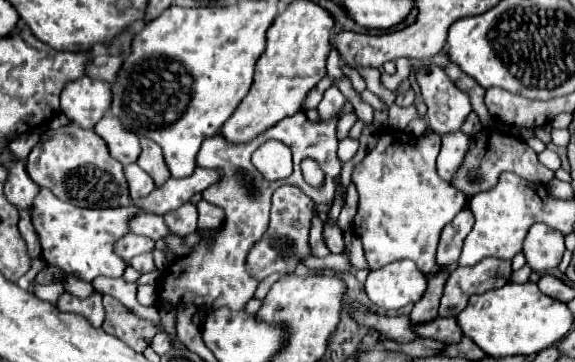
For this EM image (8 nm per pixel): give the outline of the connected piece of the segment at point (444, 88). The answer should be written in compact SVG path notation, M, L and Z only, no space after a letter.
M417 64L417 82L429 108L429 128L437 134L459 132L471 114L469 96L455 88L445 70L435 64Z

